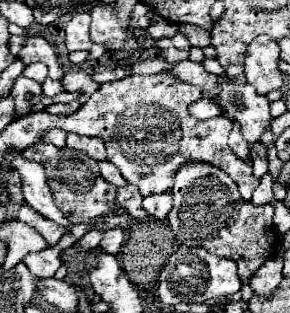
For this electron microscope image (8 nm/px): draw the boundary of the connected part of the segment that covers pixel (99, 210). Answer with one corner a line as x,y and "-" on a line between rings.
44,142
30,146
30,150
26,150
24,156
40,162
46,168
46,178
48,178
48,184
52,188
52,194
72,224
92,222
92,218
104,216
104,222
96,228
108,230
114,226
120,226
120,228
128,226
130,218
124,210
118,216
114,216
114,212
108,208
108,202
116,200
116,186
102,180
98,164
94,158
90,158
88,154
82,154
80,150
70,150
68,146
56,148
54,144
44,144

